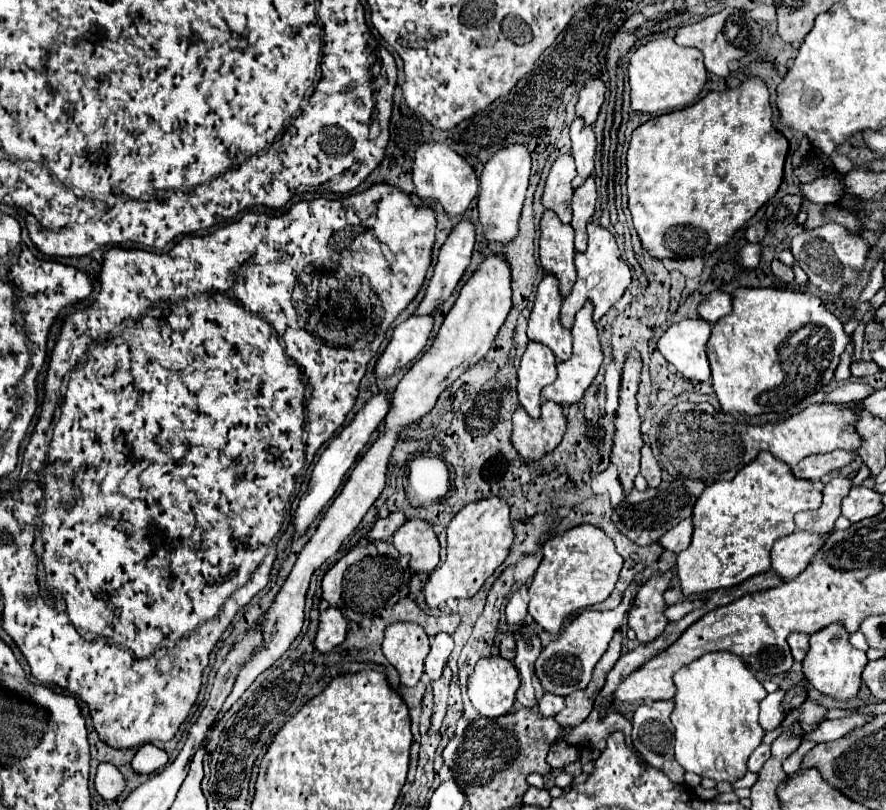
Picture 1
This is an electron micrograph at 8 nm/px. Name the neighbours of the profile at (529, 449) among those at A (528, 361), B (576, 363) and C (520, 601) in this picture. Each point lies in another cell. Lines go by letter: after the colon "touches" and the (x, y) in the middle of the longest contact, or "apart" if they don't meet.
A: touches (528, 414)
B: touches (555, 402)
C: apart

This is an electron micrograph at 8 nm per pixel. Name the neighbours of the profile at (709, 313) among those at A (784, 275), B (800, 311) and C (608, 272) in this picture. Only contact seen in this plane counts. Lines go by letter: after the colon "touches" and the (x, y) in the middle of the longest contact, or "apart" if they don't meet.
A: apart
B: touches (726, 314)
C: apart

